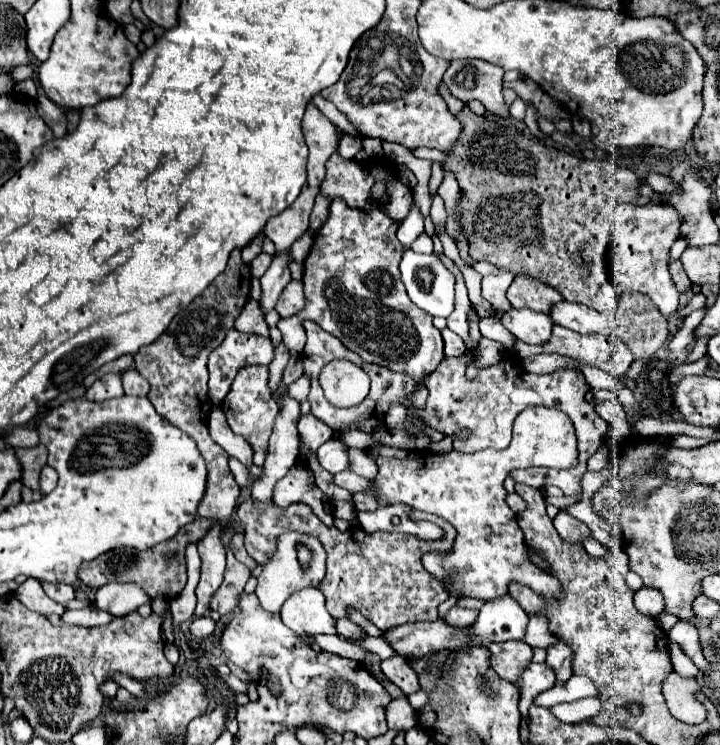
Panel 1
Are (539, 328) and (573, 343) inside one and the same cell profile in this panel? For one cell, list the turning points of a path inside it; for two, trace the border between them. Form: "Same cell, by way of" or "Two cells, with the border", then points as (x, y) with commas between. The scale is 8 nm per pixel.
Two cells, with the border (517, 339), (521, 340), (522, 342), (528, 343), (529, 345), (547, 344), (548, 340), (550, 340), (551, 338), (554, 324)

